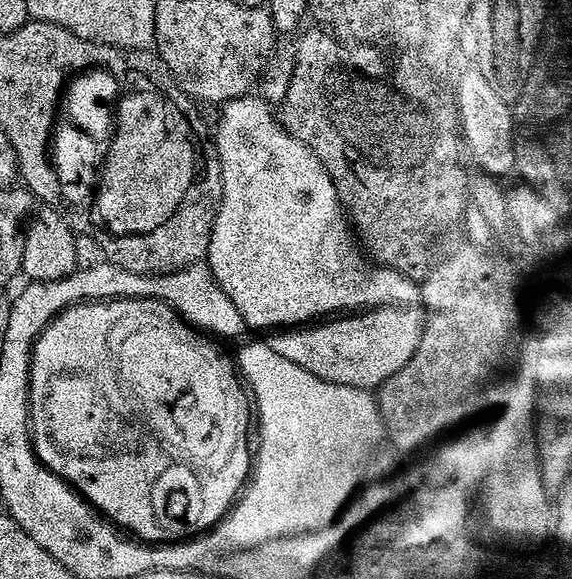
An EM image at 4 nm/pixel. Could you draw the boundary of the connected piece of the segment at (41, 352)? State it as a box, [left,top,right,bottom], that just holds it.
[30,297,252,545]

